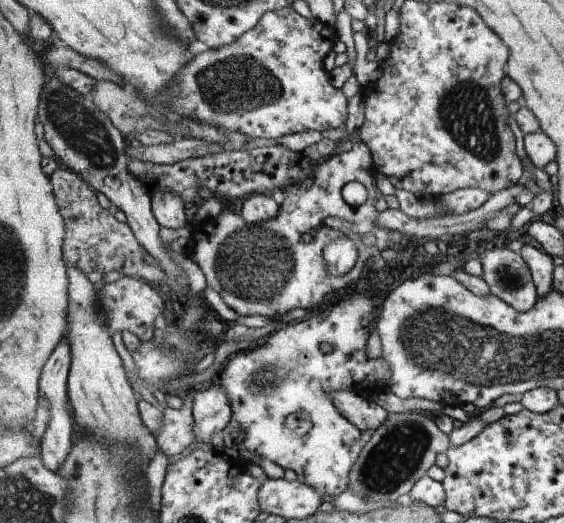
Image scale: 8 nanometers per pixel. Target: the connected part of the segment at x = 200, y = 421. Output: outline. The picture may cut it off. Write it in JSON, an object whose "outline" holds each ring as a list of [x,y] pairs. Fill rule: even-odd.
{"outline":[[[219,381],[194,397],[195,443],[211,443],[213,435],[223,431],[232,418],[231,404]]]}

